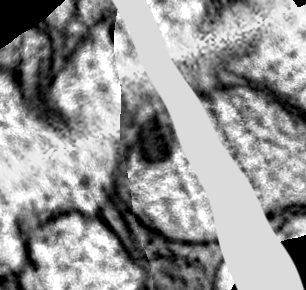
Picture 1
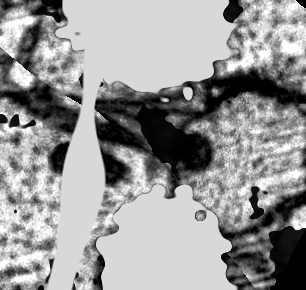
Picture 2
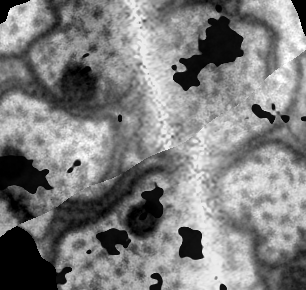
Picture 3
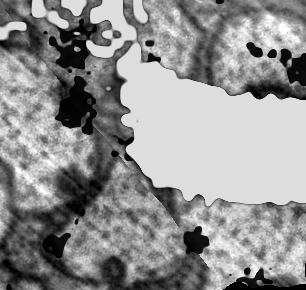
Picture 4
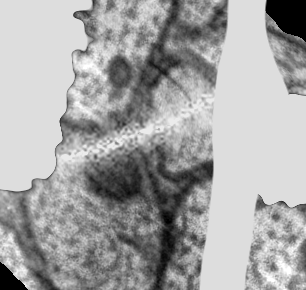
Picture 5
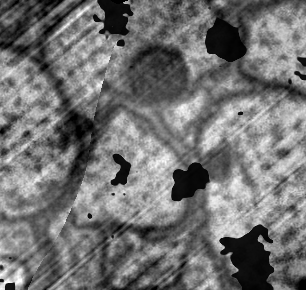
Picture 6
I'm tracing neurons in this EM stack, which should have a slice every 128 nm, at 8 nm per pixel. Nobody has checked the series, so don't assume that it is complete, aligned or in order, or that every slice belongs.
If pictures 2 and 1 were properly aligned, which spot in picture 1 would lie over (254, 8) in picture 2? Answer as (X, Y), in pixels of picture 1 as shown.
(305, 32)

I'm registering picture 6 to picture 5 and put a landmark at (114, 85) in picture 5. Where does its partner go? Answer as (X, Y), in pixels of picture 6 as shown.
(216, 160)

